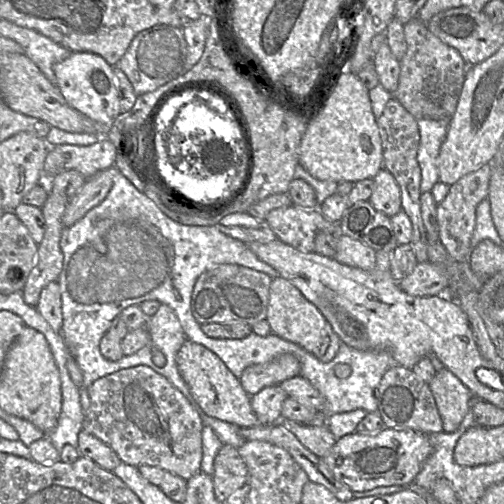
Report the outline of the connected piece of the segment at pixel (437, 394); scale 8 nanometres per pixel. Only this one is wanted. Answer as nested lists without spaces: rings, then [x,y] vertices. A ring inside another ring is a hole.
[[[443,367],[428,384],[435,399],[443,430],[456,431],[469,411],[470,390],[450,370]]]

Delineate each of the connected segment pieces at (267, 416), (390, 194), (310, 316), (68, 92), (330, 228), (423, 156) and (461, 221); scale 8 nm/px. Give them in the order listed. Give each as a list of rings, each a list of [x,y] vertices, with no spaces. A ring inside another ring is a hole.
[[[273,385],[260,390],[250,397],[251,407],[260,425],[271,425],[281,419],[283,402],[288,398],[280,385]]]
[[[381,169],[374,177],[374,190],[369,199],[371,205],[389,218],[402,210],[401,191],[393,175]]]
[[[280,276],[270,284],[266,319],[272,333],[301,346],[323,363],[330,362],[339,350],[341,340],[326,318],[293,284]]]
[[[71,52],[63,61],[53,65],[53,71],[57,87],[72,108],[101,124],[111,125],[120,114],[117,81],[112,67],[96,53]]]
[[[292,204],[271,210],[265,221],[277,239],[302,253],[314,252],[315,236],[324,231],[338,237],[338,223],[327,219],[319,207],[303,209]]]
[[[419,119],[417,125],[420,133],[420,143],[417,161],[421,169],[420,191],[431,192],[439,181],[437,158],[440,148],[446,138],[449,123],[433,119]]]
[[[491,163],[469,173],[452,184],[445,199],[436,207],[439,226],[439,240],[449,256],[456,262],[468,260],[470,241],[476,222],[476,208],[488,197]]]

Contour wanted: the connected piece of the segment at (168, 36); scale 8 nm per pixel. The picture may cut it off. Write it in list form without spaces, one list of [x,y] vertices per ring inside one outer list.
[[[157,24],[139,32],[116,63],[131,82],[136,95],[152,92],[184,73],[187,43],[183,28]]]

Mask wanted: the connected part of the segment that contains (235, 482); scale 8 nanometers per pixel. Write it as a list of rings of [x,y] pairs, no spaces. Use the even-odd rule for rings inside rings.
[[[223,444],[214,459],[212,475],[216,499],[224,502],[234,491],[247,483],[248,469],[238,449]]]

